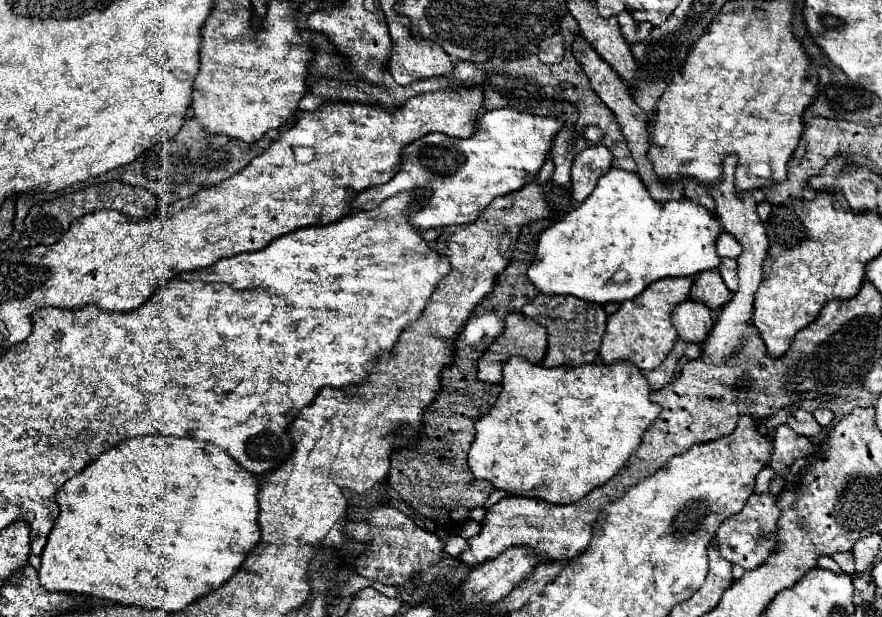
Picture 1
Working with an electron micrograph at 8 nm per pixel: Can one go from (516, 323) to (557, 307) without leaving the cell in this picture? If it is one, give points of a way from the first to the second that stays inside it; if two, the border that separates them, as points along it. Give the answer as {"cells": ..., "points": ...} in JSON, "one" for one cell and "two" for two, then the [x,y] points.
{"cells":"two","points":[[521,311],[527,318],[531,318],[531,320],[538,322],[547,331],[547,349],[545,357],[541,360],[541,363]]}

